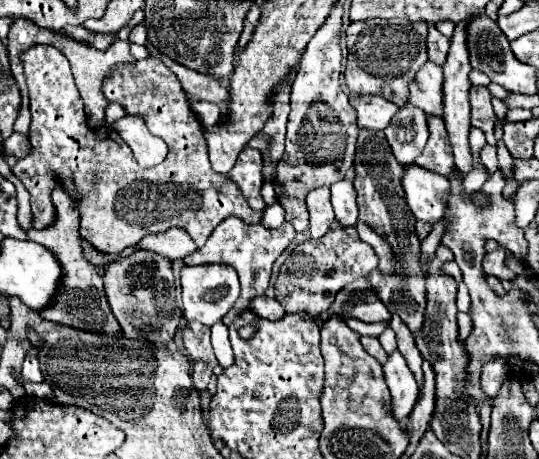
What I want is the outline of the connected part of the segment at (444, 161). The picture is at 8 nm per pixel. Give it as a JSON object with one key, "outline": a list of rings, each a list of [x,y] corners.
{"outline":[[[426,113],[426,117],[428,117],[430,137],[422,155],[416,157],[416,165],[442,175],[450,175],[450,171],[454,169],[454,155],[452,155],[452,145],[450,145],[444,121],[430,113]]]}

